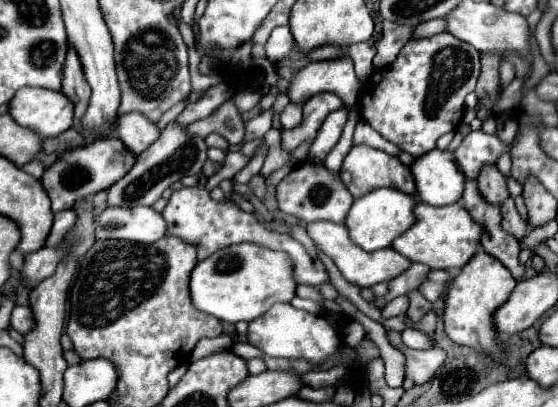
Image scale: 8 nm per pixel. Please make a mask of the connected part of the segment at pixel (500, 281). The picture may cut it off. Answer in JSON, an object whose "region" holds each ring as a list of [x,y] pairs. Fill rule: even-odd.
{"region":[[[478,249],[478,253],[460,269],[460,273],[450,283],[444,307],[446,335],[458,345],[474,349],[486,365],[504,363],[508,355],[504,341],[500,339],[498,331],[494,331],[494,311],[498,311],[500,303],[506,303],[506,299],[510,299],[514,287],[516,279],[510,275],[510,271],[506,271],[506,267],[498,263],[498,259]]]}

